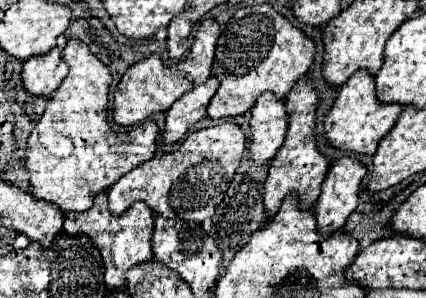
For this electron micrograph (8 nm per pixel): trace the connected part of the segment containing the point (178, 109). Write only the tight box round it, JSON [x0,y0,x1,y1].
[164,76,218,144]

